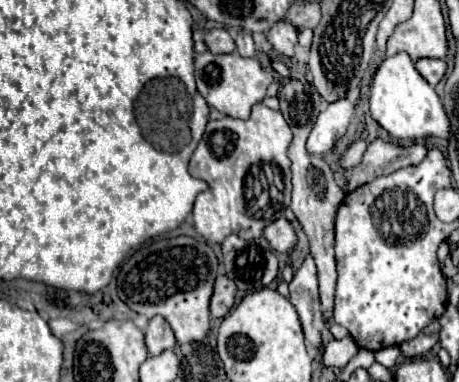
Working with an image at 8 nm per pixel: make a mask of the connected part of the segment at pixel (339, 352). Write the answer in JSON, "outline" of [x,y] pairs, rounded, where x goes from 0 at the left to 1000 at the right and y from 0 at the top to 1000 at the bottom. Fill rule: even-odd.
{"outline":[[[721,890],[704,911],[704,953],[708,958],[756,958],[756,948],[782,921],[782,906],[765,890]]]}

